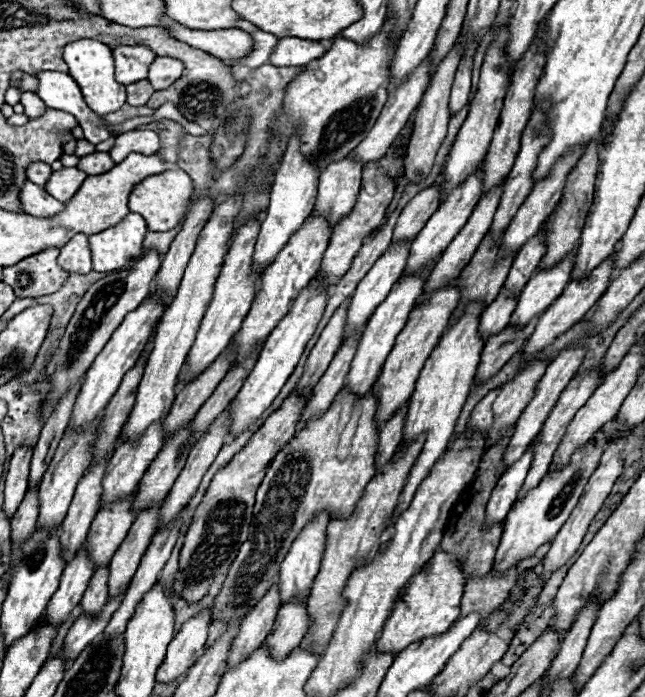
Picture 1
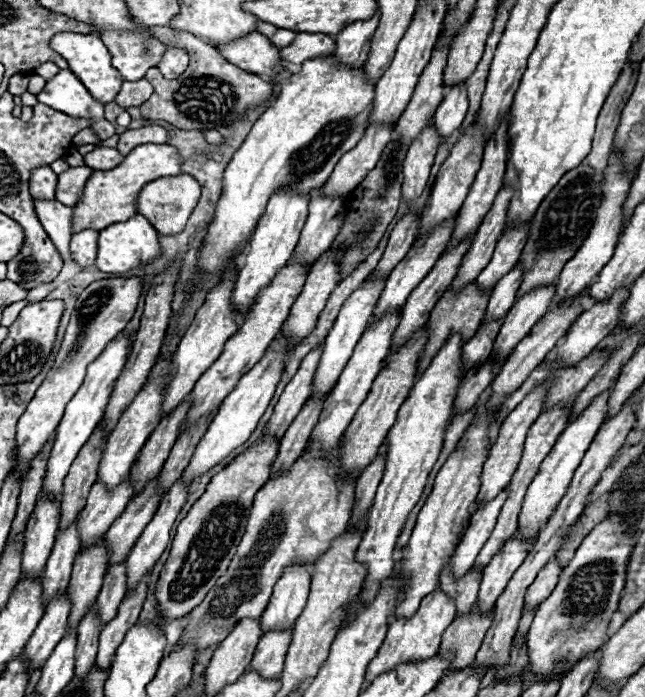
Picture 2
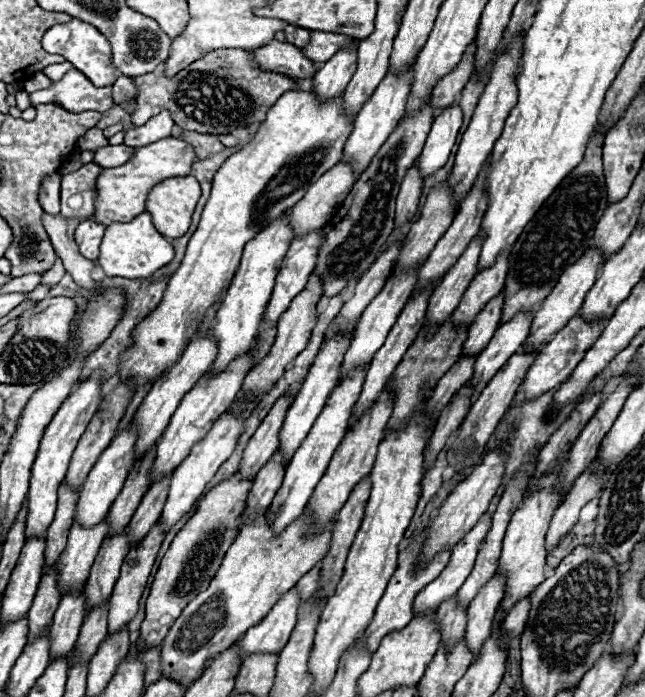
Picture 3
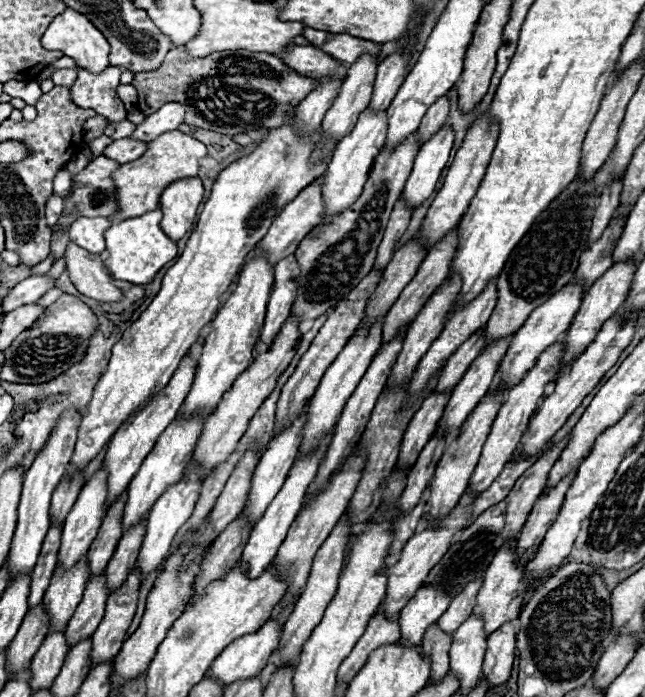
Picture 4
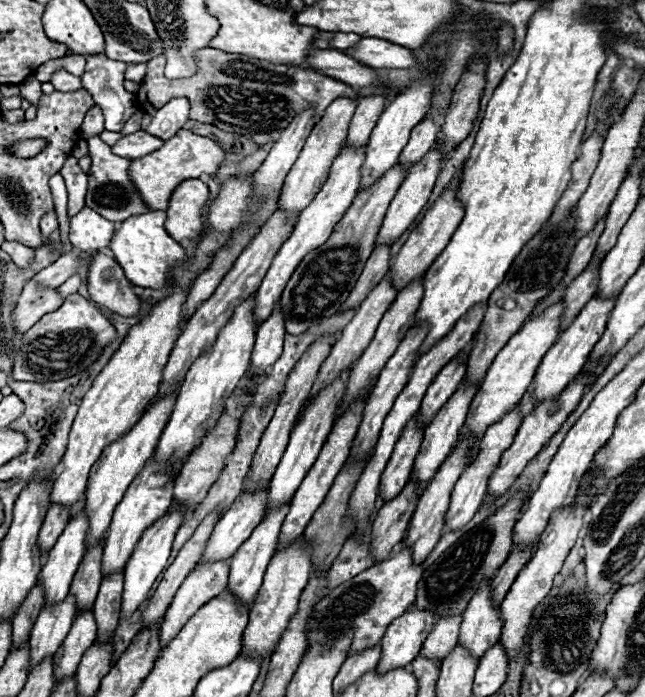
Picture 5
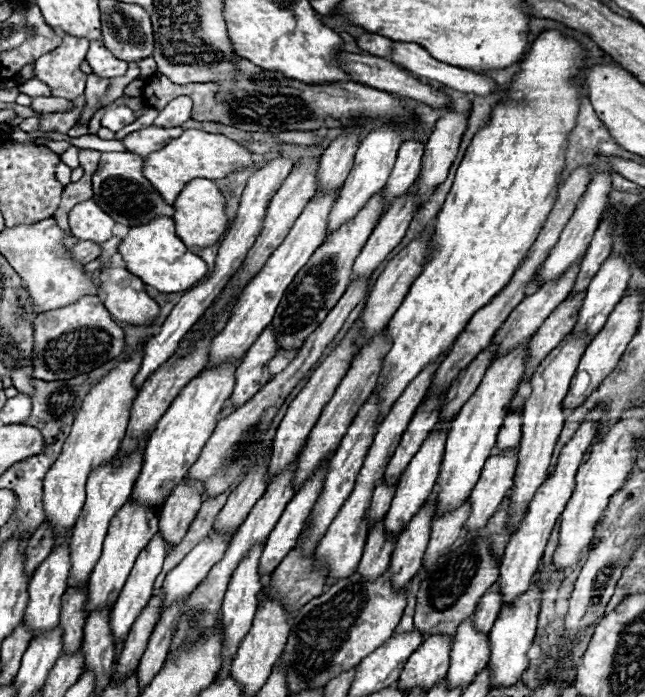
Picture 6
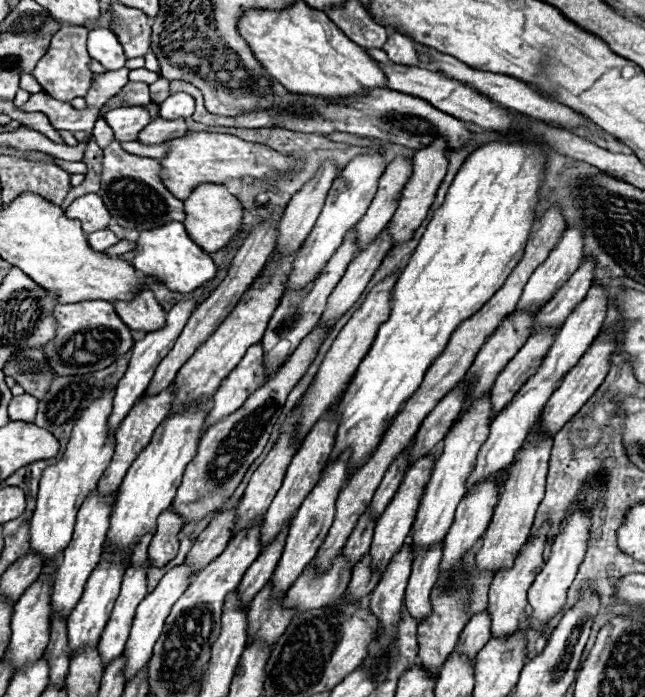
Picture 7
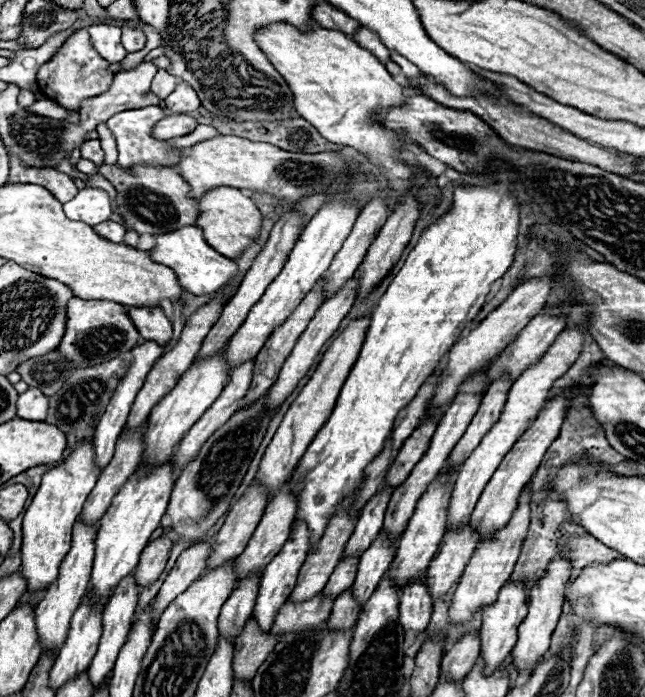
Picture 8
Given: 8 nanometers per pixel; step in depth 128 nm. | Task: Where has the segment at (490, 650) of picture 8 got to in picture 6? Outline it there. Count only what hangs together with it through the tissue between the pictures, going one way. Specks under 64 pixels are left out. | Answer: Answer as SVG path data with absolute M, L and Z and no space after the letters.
M598 406L582 420L582 424L576 430L576 434L562 448L554 472L538 488L538 492L534 494L534 498L532 498L532 502L530 502L520 526L514 530L514 536L510 538L510 542L506 546L506 552L504 552L504 558L502 558L502 564L500 564L500 578L498 578L504 604L510 604L514 598L524 594L528 584L532 582L532 576L538 570L538 564L540 564L540 558L544 554L544 548L546 548L546 542L550 538L550 532L552 532L556 520L564 512L564 508L566 508L566 504L568 504L568 500L570 500L570 496L574 492L576 470L586 460L586 452L588 452L596 432L598 432L598 422L602 418L604 418L604 410L602 410L602 406Z

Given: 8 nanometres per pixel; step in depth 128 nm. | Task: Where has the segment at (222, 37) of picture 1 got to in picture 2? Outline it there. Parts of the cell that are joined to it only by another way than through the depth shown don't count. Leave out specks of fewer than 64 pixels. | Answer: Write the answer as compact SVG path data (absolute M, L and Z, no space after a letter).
M258 32L246 34L244 38L226 44L216 44L216 42L208 44L212 44L228 62L246 72L272 76L284 70L284 64L280 62L280 50L276 46L270 46L270 40Z

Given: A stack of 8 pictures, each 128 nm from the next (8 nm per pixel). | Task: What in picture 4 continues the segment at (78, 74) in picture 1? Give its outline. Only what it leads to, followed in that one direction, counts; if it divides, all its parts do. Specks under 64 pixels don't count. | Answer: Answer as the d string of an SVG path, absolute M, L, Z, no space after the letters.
M66 8L60 16L56 16L50 22L48 30L42 36L42 46L46 50L64 52L64 56L72 58L78 68L90 70L92 74L100 74L100 72L104 72L110 66L108 64L108 54L110 54L108 40L102 36L102 32L84 14L78 14L76 10L70 10L70 8Z

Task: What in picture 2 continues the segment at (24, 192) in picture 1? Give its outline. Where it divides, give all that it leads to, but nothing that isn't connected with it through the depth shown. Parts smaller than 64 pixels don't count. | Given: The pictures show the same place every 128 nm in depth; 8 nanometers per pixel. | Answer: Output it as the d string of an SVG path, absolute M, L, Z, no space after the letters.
M34 198L34 210L38 220L42 222L44 230L48 232L50 240L58 248L60 256L64 260L72 260L68 254L68 244L72 238L70 226L72 226L72 208L62 206L58 200L38 200Z

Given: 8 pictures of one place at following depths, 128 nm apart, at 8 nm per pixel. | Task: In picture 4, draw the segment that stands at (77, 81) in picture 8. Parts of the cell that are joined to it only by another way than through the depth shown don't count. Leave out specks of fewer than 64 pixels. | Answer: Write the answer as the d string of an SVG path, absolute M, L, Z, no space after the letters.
M60 68L60 70L54 70L52 80L58 86L70 86L70 84L74 84L76 72L78 72L78 68Z

